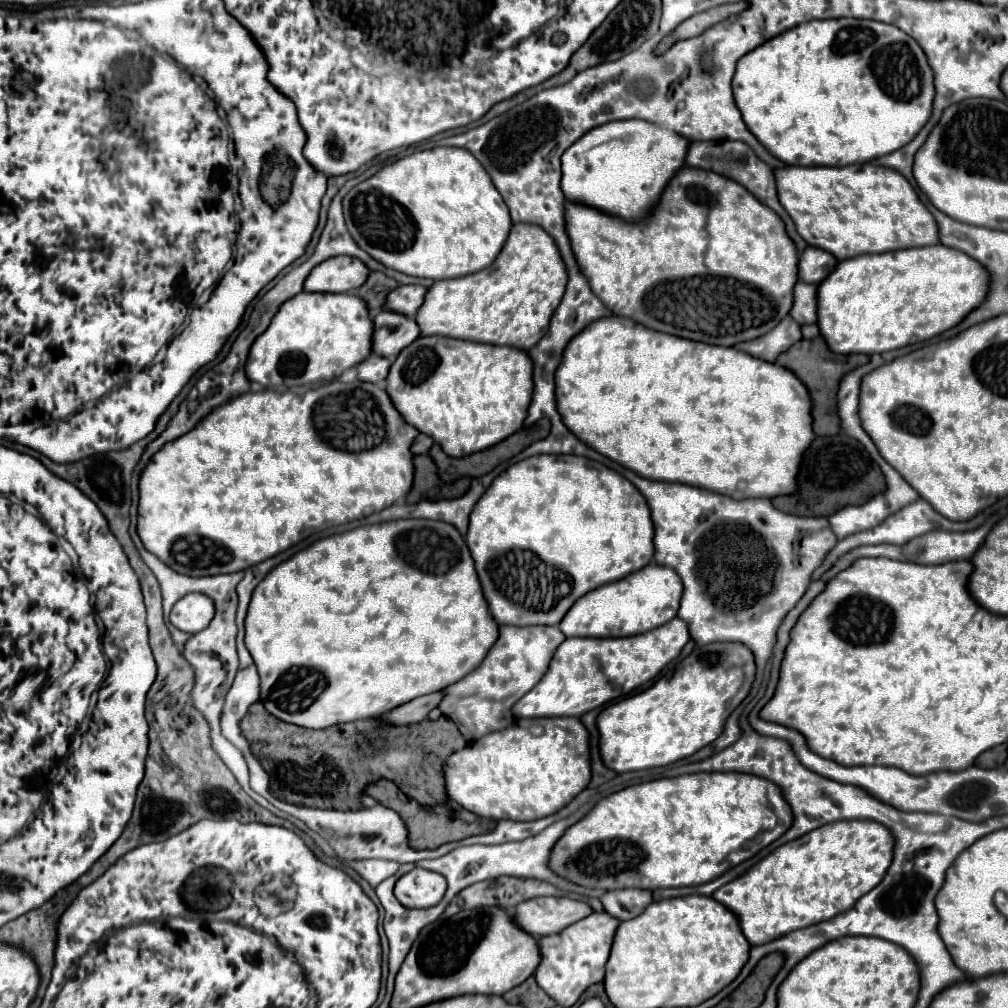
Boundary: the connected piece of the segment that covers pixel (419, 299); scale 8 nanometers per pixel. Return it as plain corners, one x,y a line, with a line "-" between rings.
398,286
396,290
392,290
388,294
388,302
386,302
386,310
394,310
406,316
416,316
418,308
424,302
428,288
424,286

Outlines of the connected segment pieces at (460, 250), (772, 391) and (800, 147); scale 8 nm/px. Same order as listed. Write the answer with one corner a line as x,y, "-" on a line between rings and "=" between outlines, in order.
462,148
414,152
354,186
342,200
356,244
386,268
418,278
460,278
488,268
502,250
512,220
482,164
=
608,316
604,320
596,320
588,326
580,336
572,338
564,352
564,364
560,364
560,372
556,372
556,400
562,414
564,424
590,448
598,450
600,454
608,456
610,460
618,462
620,466
648,476
650,480
664,480
664,482
680,482
688,486
698,486
710,492
724,494
734,500
746,498
776,498
776,496
790,496
798,490
798,472
802,464
804,450
814,440
812,430
812,398
804,382
788,368
780,364
772,364
760,358
754,358
736,348
716,348
708,344
696,344
692,340
680,340
678,336
668,336
664,332
656,332
636,324
634,320
622,316
=
856,18
810,20
782,32
740,60
732,88
748,130
790,166
850,166
892,154
930,120
936,94
934,72
912,36
892,24

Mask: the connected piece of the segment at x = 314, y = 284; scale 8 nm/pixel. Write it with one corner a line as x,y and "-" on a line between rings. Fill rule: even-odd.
338,256
318,264
304,284
308,292
348,292
368,280
366,264
352,256

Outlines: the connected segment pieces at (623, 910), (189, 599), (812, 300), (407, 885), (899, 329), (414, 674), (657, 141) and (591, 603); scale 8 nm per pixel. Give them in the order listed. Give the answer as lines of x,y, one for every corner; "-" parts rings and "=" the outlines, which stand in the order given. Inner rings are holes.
628,888
628,890
610,890
602,896
604,910
620,920
630,920
644,912
652,904
652,890
=
186,594
172,608
170,622
190,634
204,630
214,618
214,602
206,594
=
798,282
794,288
794,306
790,316
798,322
798,324
816,324
818,320
818,284
806,284
806,282
=
414,868
398,880
394,892
396,898
408,908
430,908
444,898
446,878
430,870
=
942,244
864,254
840,262
836,272
820,284
820,332
836,354
878,354
904,348
958,326
990,292
990,272
968,254
=
394,520
384,524
360,526
348,532
334,534
315,541
307,548
300,550
290,560
278,564
258,586
252,594
252,604
246,616
246,646
254,658
254,664
260,674
260,692
262,704
270,714
276,718
296,724
310,730
324,730
330,726
378,718
394,708
432,692
440,692
450,684
462,680
462,676
470,674
480,660
488,654
488,650
498,640
498,624
492,618
486,598
482,594
480,580
474,570
474,560
470,550
460,536
460,532
446,522
436,520
=
646,120
608,122
600,128
586,132
562,154
562,192
568,202
596,208
604,214
618,216
626,222
634,222
634,220
640,222
646,216
650,216
654,206
660,202
660,196
666,184
674,178
674,174
686,166
688,146
690,140
686,140
684,136
=
650,562
640,572
628,574
622,580
604,584
588,596
582,596
570,610
568,616
560,622
564,636
594,636
594,638
618,638
618,636
636,636
648,630
654,630
678,614
682,596
680,576
666,566

